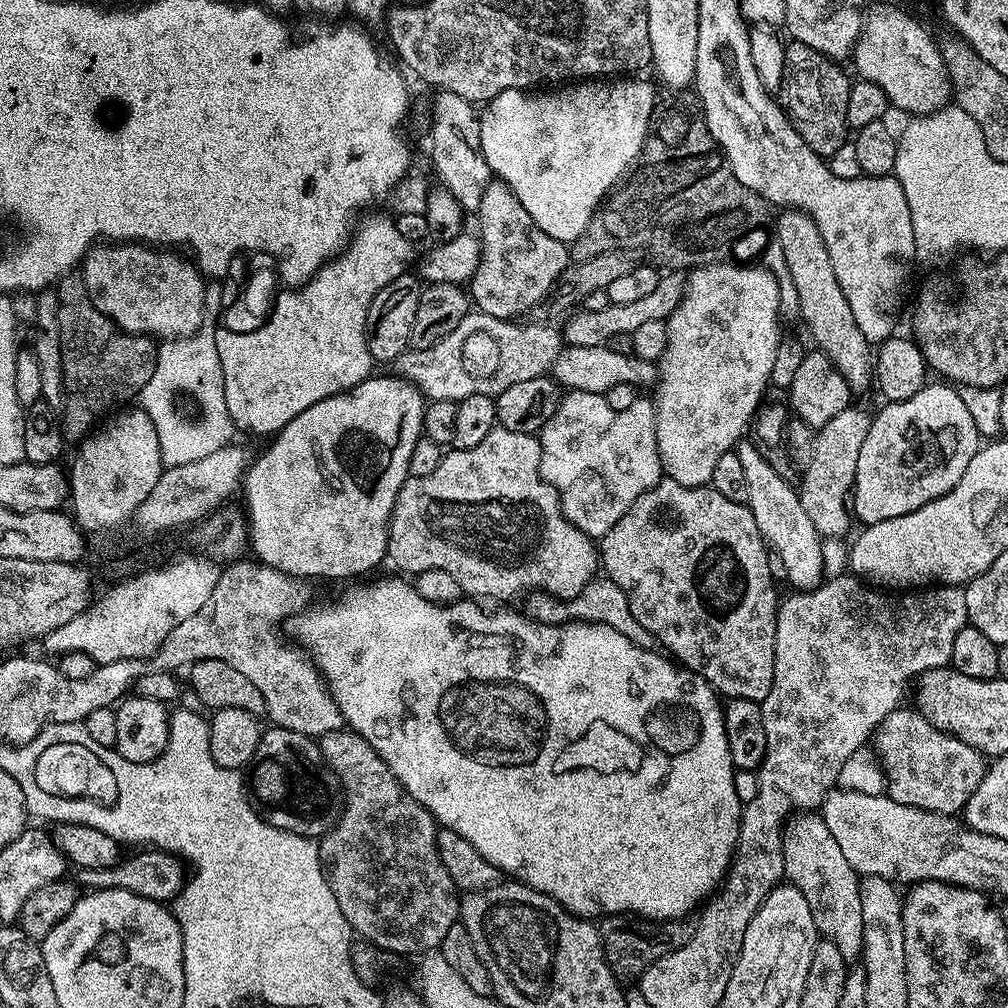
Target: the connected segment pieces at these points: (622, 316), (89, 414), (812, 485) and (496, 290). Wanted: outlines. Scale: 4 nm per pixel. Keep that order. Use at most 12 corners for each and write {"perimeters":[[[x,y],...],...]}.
{"perimeters":[[[661,275],[651,294],[604,310],[578,310],[562,327],[568,346],[605,346],[646,322],[667,321],[686,276]],[[83,279],[55,285],[59,426],[76,446],[138,396],[158,348],[122,332]],[[842,410],[815,433],[798,484],[824,538],[847,537],[872,416]],[[502,182],[474,219],[470,300],[516,320],[561,283],[570,248]]]}

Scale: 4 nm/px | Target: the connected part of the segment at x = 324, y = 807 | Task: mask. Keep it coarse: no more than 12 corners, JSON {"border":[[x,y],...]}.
{"border":[[260,733],[246,776],[253,805],[300,800],[300,835],[344,811],[340,780],[313,737]]}

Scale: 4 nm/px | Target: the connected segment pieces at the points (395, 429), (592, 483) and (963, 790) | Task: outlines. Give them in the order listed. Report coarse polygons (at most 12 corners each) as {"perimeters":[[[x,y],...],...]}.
{"perimeters":[[[373,374],[249,463],[259,563],[352,580],[388,520],[426,397]],[[569,392],[538,433],[564,516],[605,536],[662,478],[656,409]],[[896,708],[874,733],[886,795],[963,813],[985,757]]]}

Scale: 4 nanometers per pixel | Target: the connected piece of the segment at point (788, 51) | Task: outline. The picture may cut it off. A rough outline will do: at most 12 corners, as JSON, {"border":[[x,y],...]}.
{"border":[[805,44],[784,49],[778,100],[806,146],[849,139],[853,81]]}

